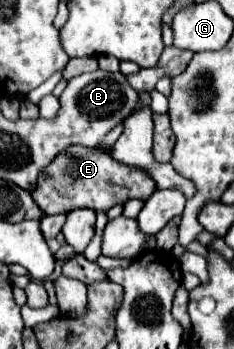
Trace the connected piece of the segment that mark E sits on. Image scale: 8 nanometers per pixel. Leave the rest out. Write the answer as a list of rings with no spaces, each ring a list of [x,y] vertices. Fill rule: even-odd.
[[[71,145],[61,151],[37,177],[37,187],[31,191],[35,203],[45,215],[69,213],[73,209],[89,207],[95,211],[107,211],[113,205],[123,205],[129,199],[147,201],[155,193],[155,181],[145,173],[145,169],[125,165],[115,161],[103,147]]]

